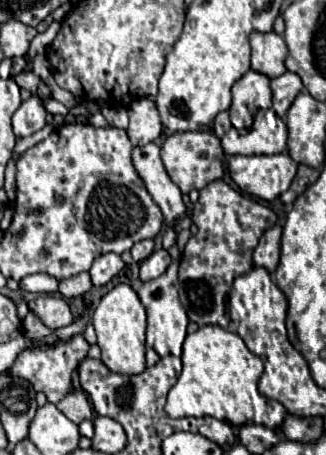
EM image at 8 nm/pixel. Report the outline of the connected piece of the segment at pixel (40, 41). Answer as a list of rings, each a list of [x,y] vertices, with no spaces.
[[[53,22],[45,32],[37,34],[33,40],[31,40],[31,46],[29,46],[29,60],[33,60],[37,54],[45,52],[45,48],[51,44],[51,40],[55,38],[55,34],[59,32],[61,24],[59,22]]]

